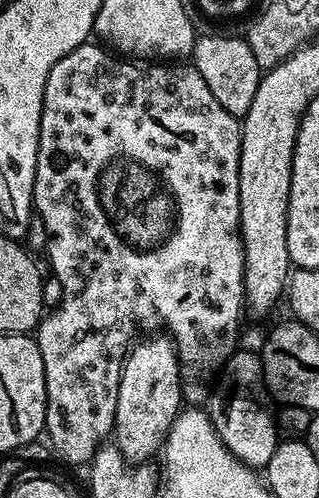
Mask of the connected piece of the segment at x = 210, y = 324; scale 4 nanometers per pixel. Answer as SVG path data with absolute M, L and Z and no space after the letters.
M87 41L72 49L72 53L60 57L60 61L56 61L56 65L52 65L48 73L42 102L38 160L34 174L33 210L46 227L47 244L54 247L54 255L48 260L48 266L54 270L53 278L56 280L60 298L53 308L55 311L51 315L49 312L36 328L40 357L44 357L46 378L44 431L47 436L50 434L49 446L57 454L59 451L70 463L89 464L99 447L111 438L114 430L116 397L118 382L122 376L122 364L125 363L127 354L139 334L138 327L154 327L150 329L161 329L173 339L183 372L190 374L191 371L194 375L206 375L227 362L226 368L222 371L222 380L219 381L218 388L210 399L210 407L208 406L210 420L220 441L240 462L255 469L265 469L268 461L272 461L272 453L278 448L280 436L272 407L270 411L271 400L268 398L268 388L262 373L262 361L255 352L253 355L250 351L238 351L230 359L230 354L238 343L238 322L242 319L246 302L244 249L240 227L240 173L238 172L242 128L235 115L228 113L228 109L224 109L224 105L220 105L216 97L212 97L212 89L204 85L204 77L200 77L200 73L192 65L186 67L160 67L164 65L137 67L137 65L139 65L137 62L127 61L97 42Z

